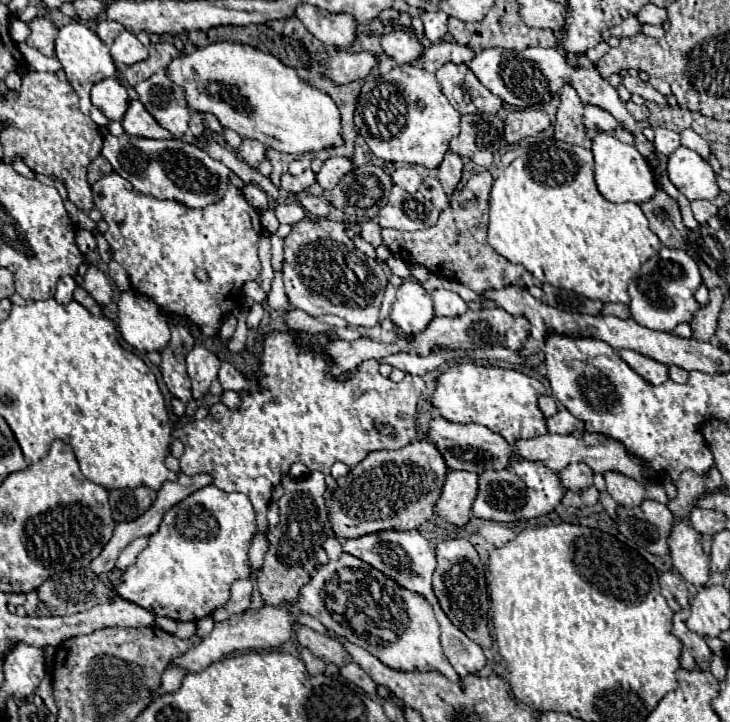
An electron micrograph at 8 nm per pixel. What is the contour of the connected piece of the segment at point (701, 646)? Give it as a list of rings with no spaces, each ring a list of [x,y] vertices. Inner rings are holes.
[[[680,610],[680,612],[674,614],[674,628],[672,628],[672,632],[674,632],[674,636],[682,638],[682,642],[684,642],[680,664],[686,670],[710,670],[712,650],[708,648],[704,636],[692,634],[686,628],[688,616],[690,616],[688,610]]]

